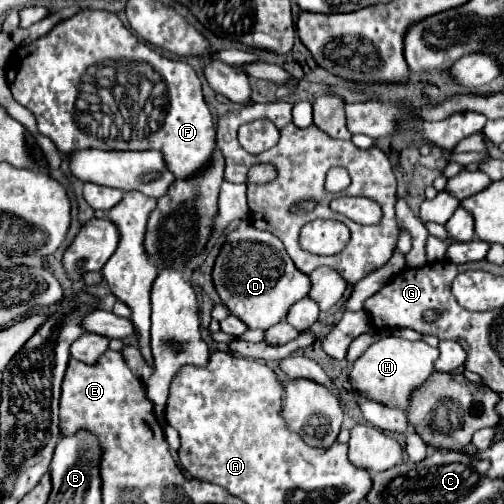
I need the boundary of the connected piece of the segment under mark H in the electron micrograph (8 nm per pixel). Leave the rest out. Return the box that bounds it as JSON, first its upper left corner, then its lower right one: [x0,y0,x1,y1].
[349,336,439,410]

